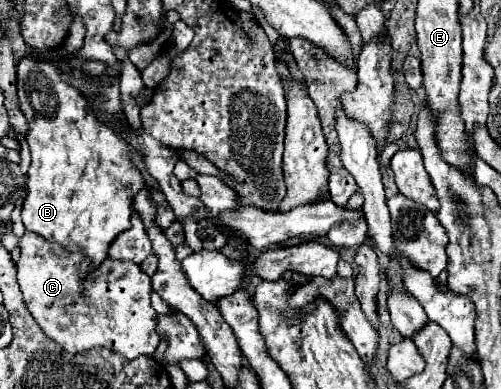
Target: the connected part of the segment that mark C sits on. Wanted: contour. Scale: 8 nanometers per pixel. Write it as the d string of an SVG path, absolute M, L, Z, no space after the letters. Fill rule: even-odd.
M35 234L21 238L21 258L17 262L19 286L31 316L51 340L73 354L105 346L129 360L141 354L151 356L161 340L157 332L157 312L151 308L151 278L135 262L107 258L97 272L89 274L83 300L81 294L77 294L83 272L85 266L81 266L77 254L61 254L53 242L45 242Z

